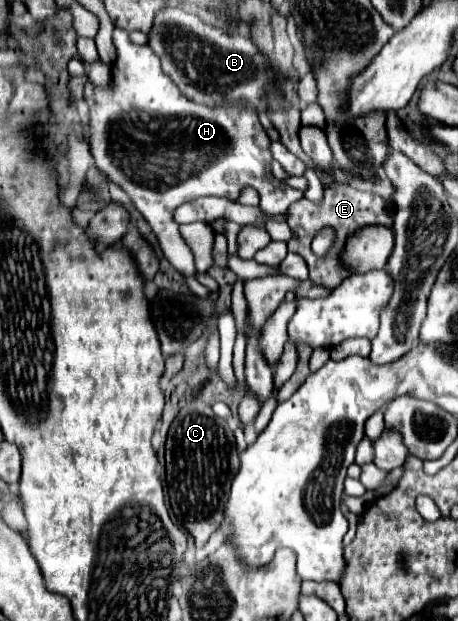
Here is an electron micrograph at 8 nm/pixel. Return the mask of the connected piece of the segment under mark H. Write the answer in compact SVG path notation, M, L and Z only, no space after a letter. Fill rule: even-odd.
M120 28L114 30L114 46L118 52L116 62L112 64L110 84L106 88L98 88L96 84L84 84L84 100L88 104L88 134L90 134L90 152L96 160L96 168L108 176L110 182L118 184L134 202L134 206L142 212L142 216L152 226L154 234L160 240L160 248L170 264L186 274L194 276L194 256L188 244L180 238L178 224L174 224L174 208L188 200L200 196L224 196L236 200L244 186L252 186L260 192L260 208L266 214L282 214L290 208L290 204L298 202L304 194L300 190L288 188L282 184L278 188L276 178L272 174L272 152L270 138L262 124L258 122L258 114L248 106L222 106L208 108L186 100L176 86L170 86L170 80L160 68L160 60L148 46L132 44L128 32ZM138 112L154 114L158 118L138 118Z

